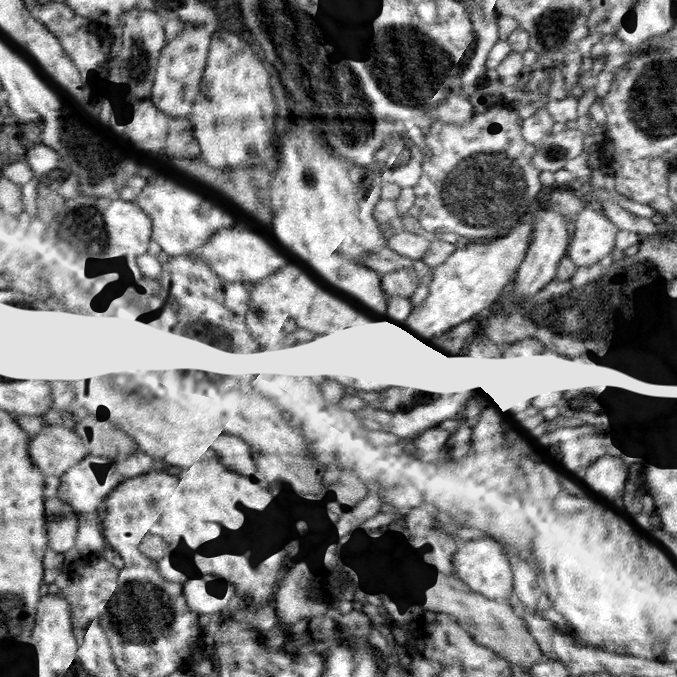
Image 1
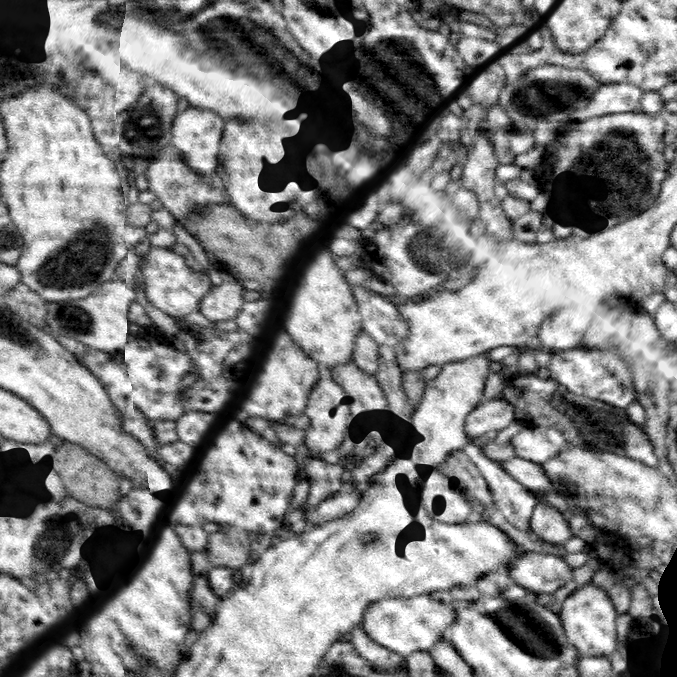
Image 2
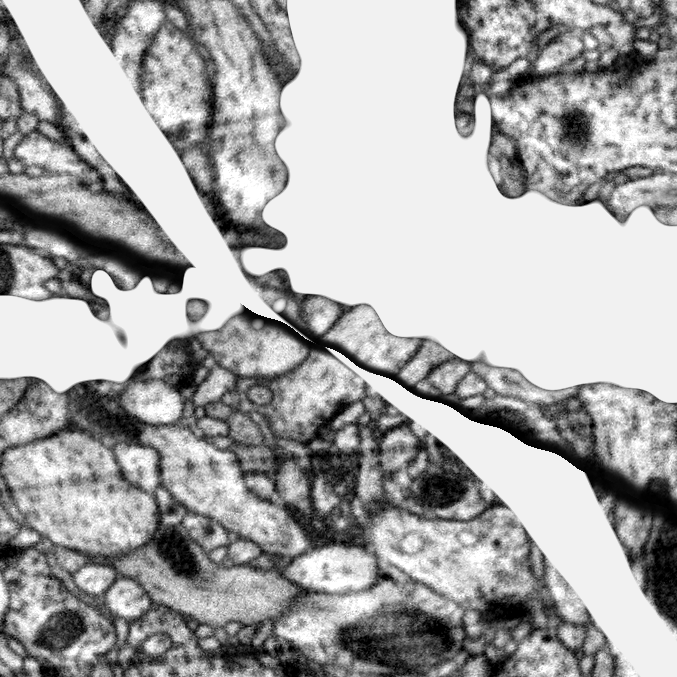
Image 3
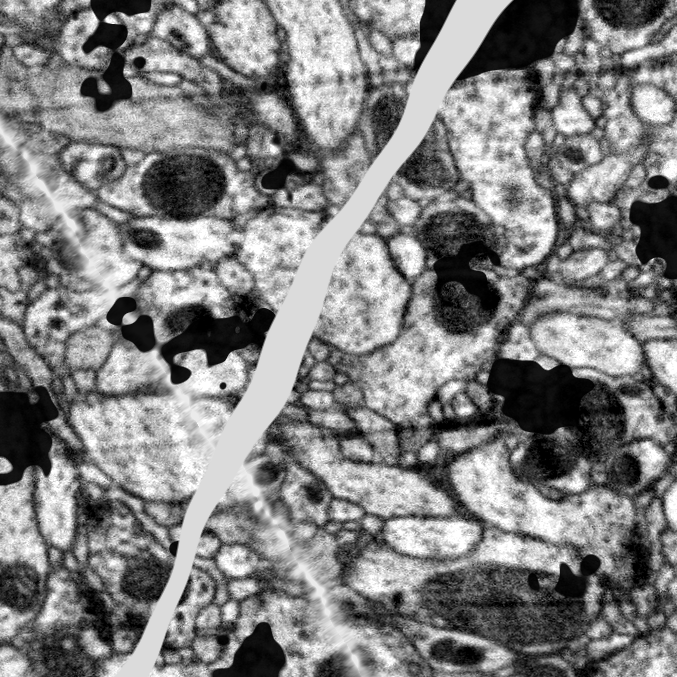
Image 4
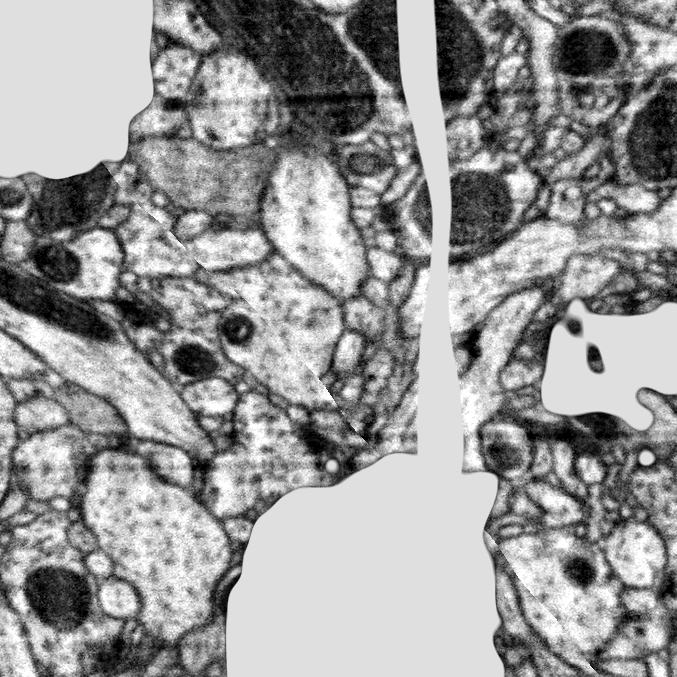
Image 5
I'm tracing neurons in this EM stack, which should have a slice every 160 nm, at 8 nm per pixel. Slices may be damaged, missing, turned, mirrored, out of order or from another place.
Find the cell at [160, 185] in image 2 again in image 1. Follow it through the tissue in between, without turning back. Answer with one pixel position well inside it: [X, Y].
[147, 127]

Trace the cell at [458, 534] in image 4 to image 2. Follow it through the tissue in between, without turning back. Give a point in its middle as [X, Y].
[404, 626]

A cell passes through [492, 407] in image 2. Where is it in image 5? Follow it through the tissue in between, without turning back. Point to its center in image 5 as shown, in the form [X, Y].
[520, 373]

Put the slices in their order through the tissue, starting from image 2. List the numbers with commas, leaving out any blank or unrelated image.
2, 5, 1, 3, 4

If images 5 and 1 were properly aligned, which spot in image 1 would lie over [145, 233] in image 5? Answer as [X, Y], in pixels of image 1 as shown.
[180, 201]

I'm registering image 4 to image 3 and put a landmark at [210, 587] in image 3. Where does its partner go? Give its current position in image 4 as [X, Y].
[310, 543]

